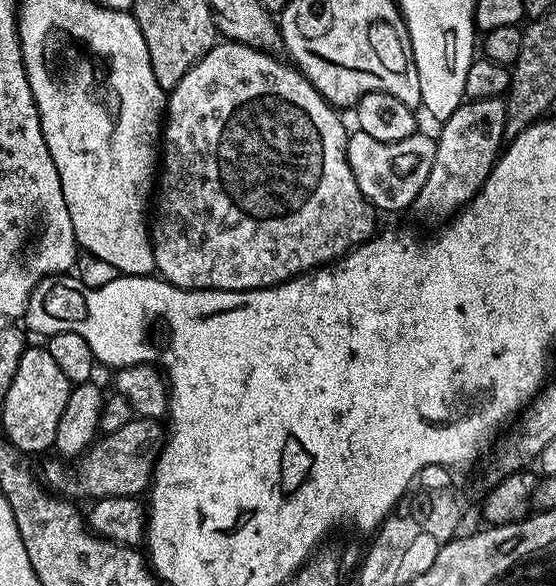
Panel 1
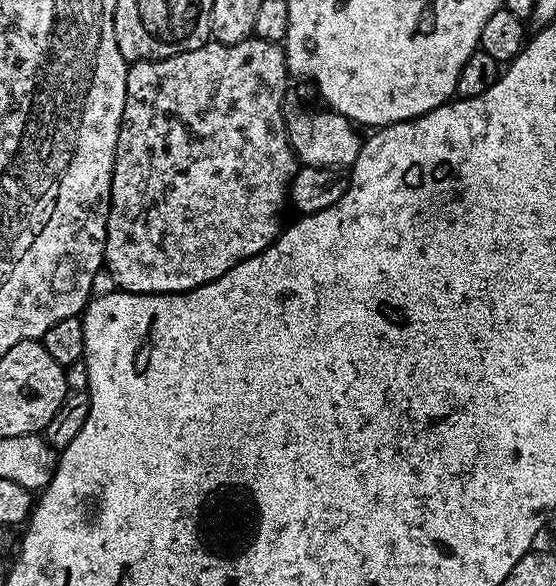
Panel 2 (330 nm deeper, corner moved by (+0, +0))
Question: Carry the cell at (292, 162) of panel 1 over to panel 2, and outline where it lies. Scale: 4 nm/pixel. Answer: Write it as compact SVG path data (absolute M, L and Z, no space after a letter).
M249 38L237 44L209 42L198 50L183 52L165 60L138 60L129 63L126 78L126 110L122 110L122 126L112 171L112 197L106 222L103 267L113 275L121 292L188 292L218 279L238 262L256 256L275 242L282 231L280 215L289 203L289 188L298 169L295 150L288 140L284 125L284 91L288 88L290 73L283 47L274 42Z

